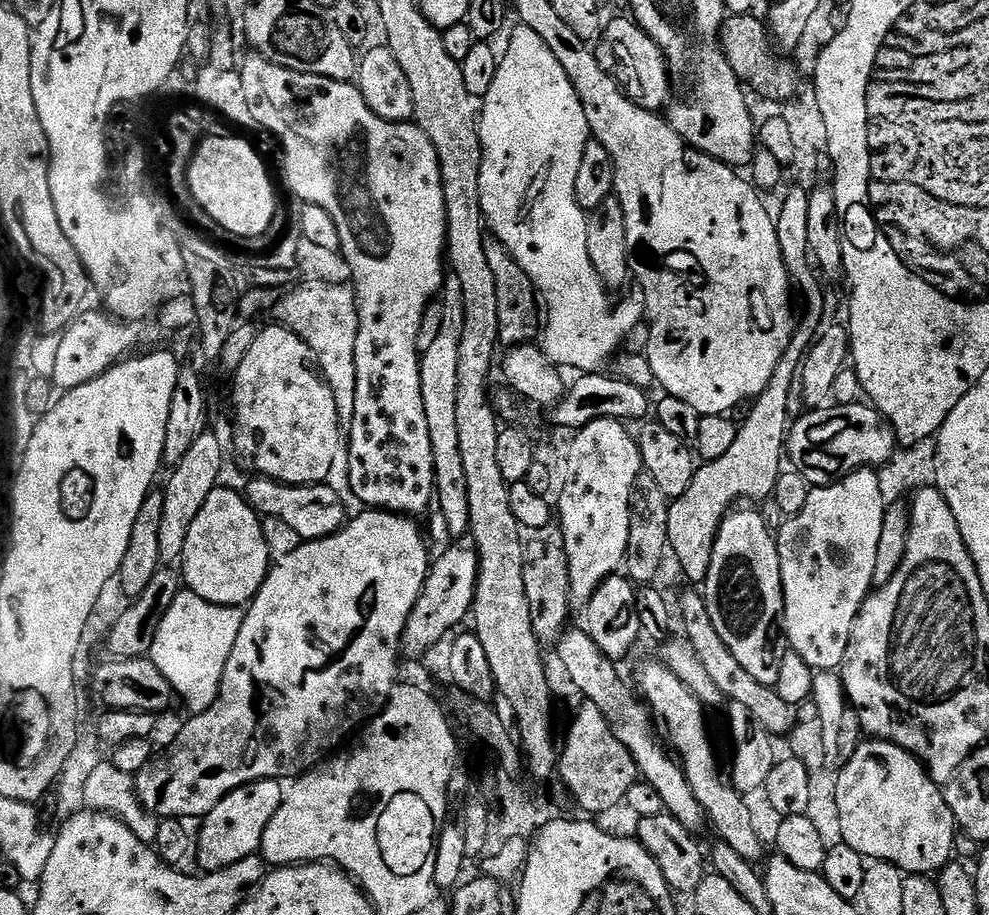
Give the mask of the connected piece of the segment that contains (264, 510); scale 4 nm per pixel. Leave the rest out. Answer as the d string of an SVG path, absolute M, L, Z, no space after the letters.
M257 475L248 484L246 499L248 505L261 517L278 518L290 525L301 541L321 540L340 531L346 523L344 504L340 496L331 488L331 483L323 484L280 484L269 476Z

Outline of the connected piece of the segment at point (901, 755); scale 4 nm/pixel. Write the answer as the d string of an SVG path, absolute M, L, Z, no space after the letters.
M865 739L839 772L836 798L844 843L858 850L858 854L869 861L885 860L905 874L936 874L953 859L958 833L954 814L946 802L941 785L905 748L891 744L889 740Z

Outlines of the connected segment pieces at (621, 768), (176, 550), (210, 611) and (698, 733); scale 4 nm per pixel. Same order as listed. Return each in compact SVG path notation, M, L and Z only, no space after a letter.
M587 702L581 703L572 725L568 728L568 737L562 740L562 751L558 756L558 776L564 779L570 795L576 799L581 813L608 812L611 808L621 807L627 798L627 791L638 781L634 758L614 738L602 710Z
M208 430L201 431L194 438L194 444L190 450L186 450L186 456L182 462L178 462L171 469L172 477L168 485L162 488L164 501L162 502L162 526L158 526L158 550L161 561L179 561L184 555L186 546L186 534L190 534L190 526L194 518L198 518L198 510L202 510L202 502L206 502L209 494L218 487L216 480L220 476L220 467L224 464L224 448L214 433Z
M187 590L177 591L155 625L150 659L170 682L173 693L189 708L189 713L204 712L216 699L230 650L242 630L244 612L239 607L215 604Z
M663 662L642 665L634 684L639 695L646 701L652 716L660 724L664 723L664 728L668 731L667 743L676 747L675 755L682 761L685 777L689 780L695 798L701 803L707 823L716 827L715 835L749 862L763 861L766 856L764 840L756 829L751 806L731 783L726 782L725 777L724 780L720 777L716 752L712 749L712 740L708 737L707 726L704 725L705 705L700 703L697 696Z

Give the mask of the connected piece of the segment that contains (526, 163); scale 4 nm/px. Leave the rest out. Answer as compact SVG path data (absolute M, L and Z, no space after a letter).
M516 26L516 29L512 32L512 37L508 40L508 49L502 52L499 61L500 65L494 74L494 86L490 86L490 90L482 98L484 109L481 112L479 109L478 112L478 131L480 133L480 211L484 214L484 219L491 235L495 239L502 241L506 251L518 262L518 266L522 266L522 270L531 278L532 285L535 286L539 299L542 301L544 311L542 316L542 340L544 336L542 347L544 355L561 369L577 368L577 373L580 374L596 374L603 369L600 367L608 359L608 363L613 359L614 353L623 345L624 335L627 334L627 331L637 325L640 320L645 319L646 309L643 299L640 298L636 298L636 300L620 300L612 308L612 300L608 297L611 296L609 289L605 288L598 278L598 274L594 270L594 262L590 262L590 250L586 250L586 222L588 217L585 209L578 206L578 198L574 194L574 181L578 178L578 166L582 162L582 150L586 150L590 139L586 114L582 110L582 102L578 98L570 78L566 78L566 70L562 70L558 58L554 58L554 54L550 54L550 46L546 46L546 42L542 42L542 38L538 38L538 34L534 34L534 30Z

